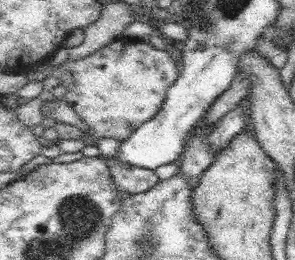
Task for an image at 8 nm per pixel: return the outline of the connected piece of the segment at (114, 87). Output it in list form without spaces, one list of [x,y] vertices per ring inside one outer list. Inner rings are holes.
[[[117,40],[85,59],[71,61],[71,63],[67,61],[61,66],[51,67],[49,72],[51,76],[62,80],[67,91],[67,101],[87,124],[91,136],[102,141],[105,138],[114,138],[123,143],[131,139],[148,121],[155,119],[164,108],[169,90],[180,79],[181,66],[182,63],[175,61],[169,50],[161,51],[150,42],[142,40],[127,43],[127,41]]]

